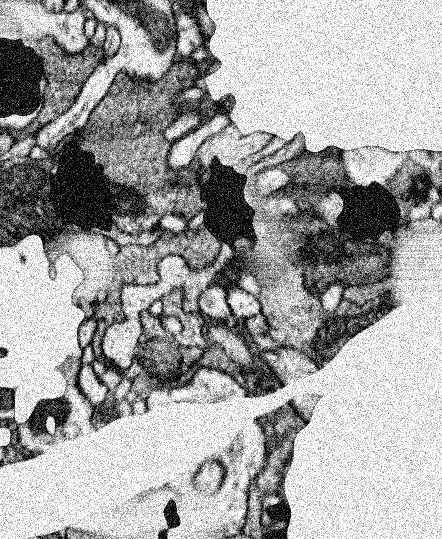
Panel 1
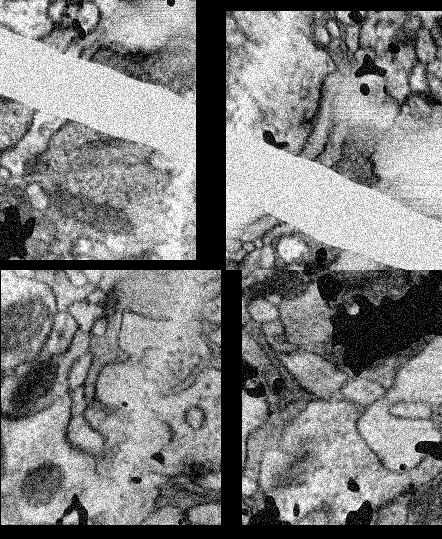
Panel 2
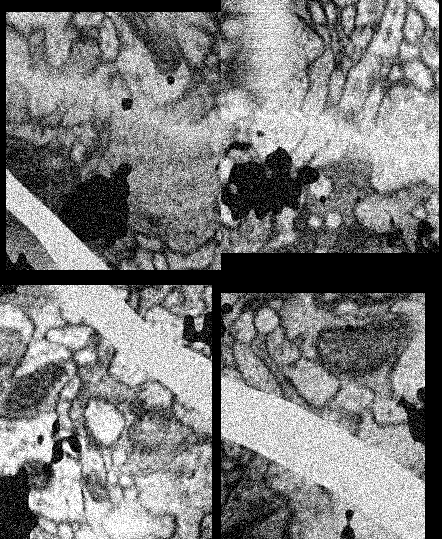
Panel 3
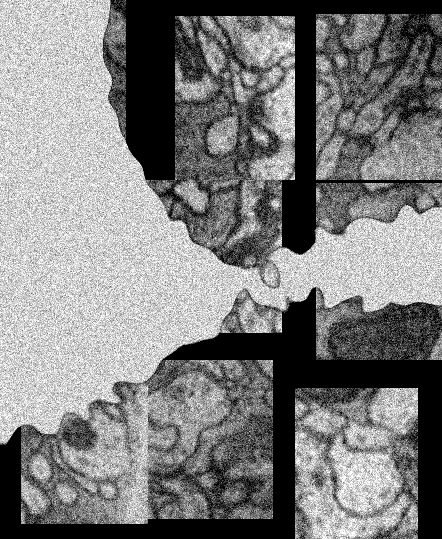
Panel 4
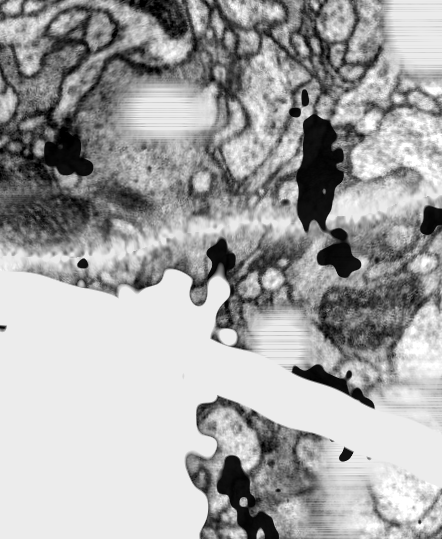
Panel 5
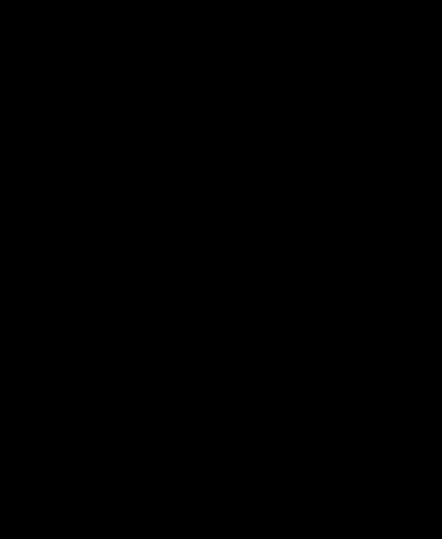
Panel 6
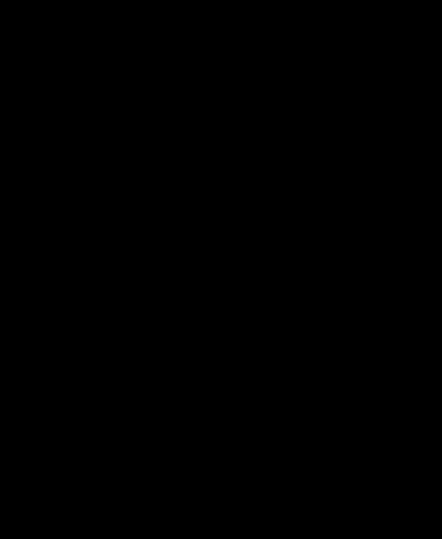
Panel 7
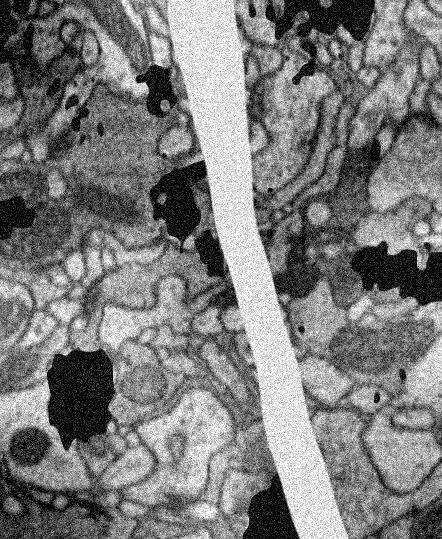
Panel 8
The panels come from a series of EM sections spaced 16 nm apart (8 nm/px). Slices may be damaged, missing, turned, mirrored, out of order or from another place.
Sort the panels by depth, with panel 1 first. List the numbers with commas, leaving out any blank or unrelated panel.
1, 2, 8, 5, 3, 4

